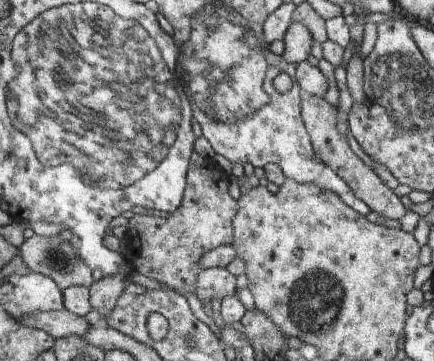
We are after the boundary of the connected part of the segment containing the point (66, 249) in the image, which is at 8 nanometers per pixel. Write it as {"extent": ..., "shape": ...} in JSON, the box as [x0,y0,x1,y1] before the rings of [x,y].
{"extent":[20,235,94,292],"shape":[[[59,235],[28,238],[20,248],[20,255],[32,273],[53,278],[63,292],[74,285],[87,288],[93,285],[94,272],[79,258],[79,252]]]}

